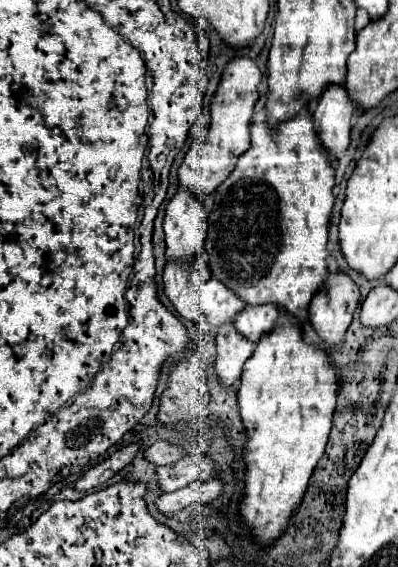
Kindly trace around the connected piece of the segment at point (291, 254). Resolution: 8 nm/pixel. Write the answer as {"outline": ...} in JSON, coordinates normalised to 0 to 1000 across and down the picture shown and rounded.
{"outline":[[[754,196],[739,210],[709,213],[698,220],[678,220],[673,213],[653,213],[633,220],[633,252],[628,263],[618,270],[603,273],[588,302],[578,305],[578,312],[543,333],[543,362],[523,383],[523,418],[513,422],[513,439],[523,446],[523,464],[533,474],[533,485],[543,492],[553,492],[568,506],[578,506],[608,531],[618,534],[693,534],[698,541],[709,541],[714,549],[734,552],[749,566],[769,566],[774,559],[774,538],[779,527],[789,524],[789,517],[804,510],[804,503],[819,496],[824,485],[824,443],[819,443],[819,425],[824,425],[824,386],[834,376],[834,362],[839,362],[839,295],[829,295],[819,263],[809,259],[809,252],[799,252],[799,238],[789,238],[789,213],[784,203],[774,196]]]}

